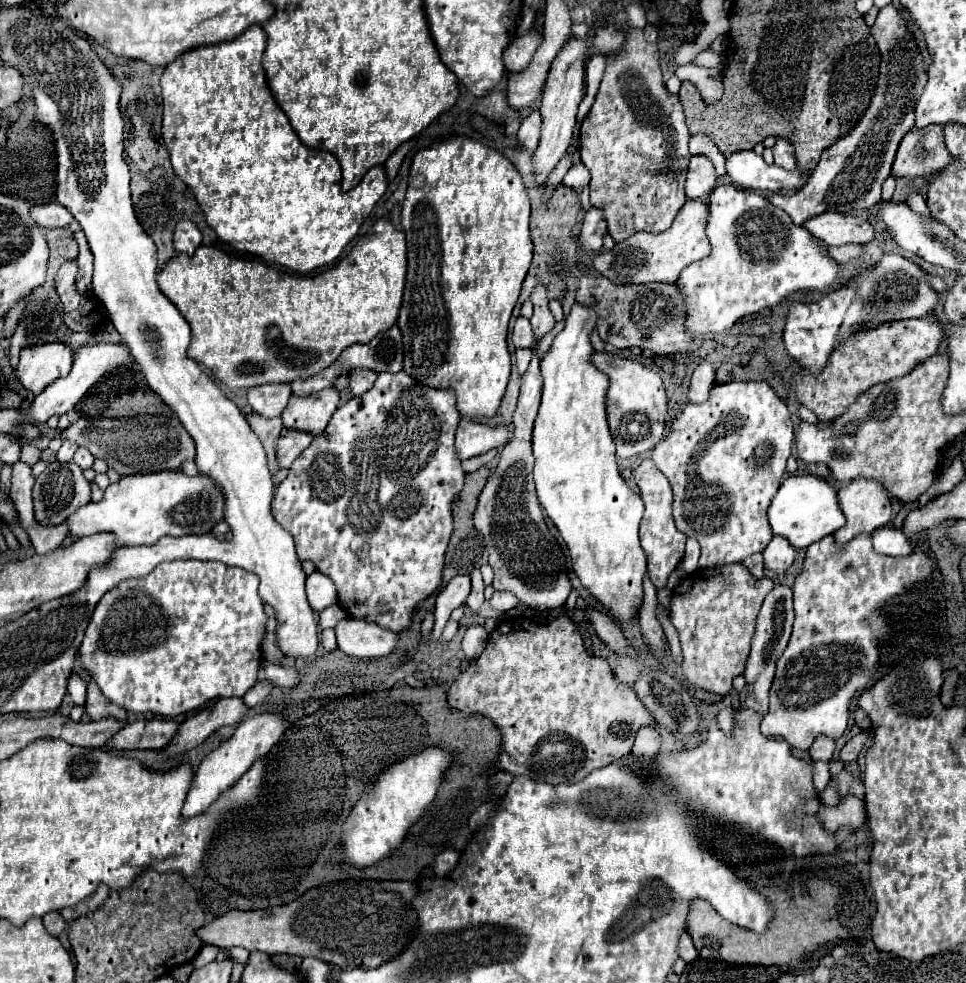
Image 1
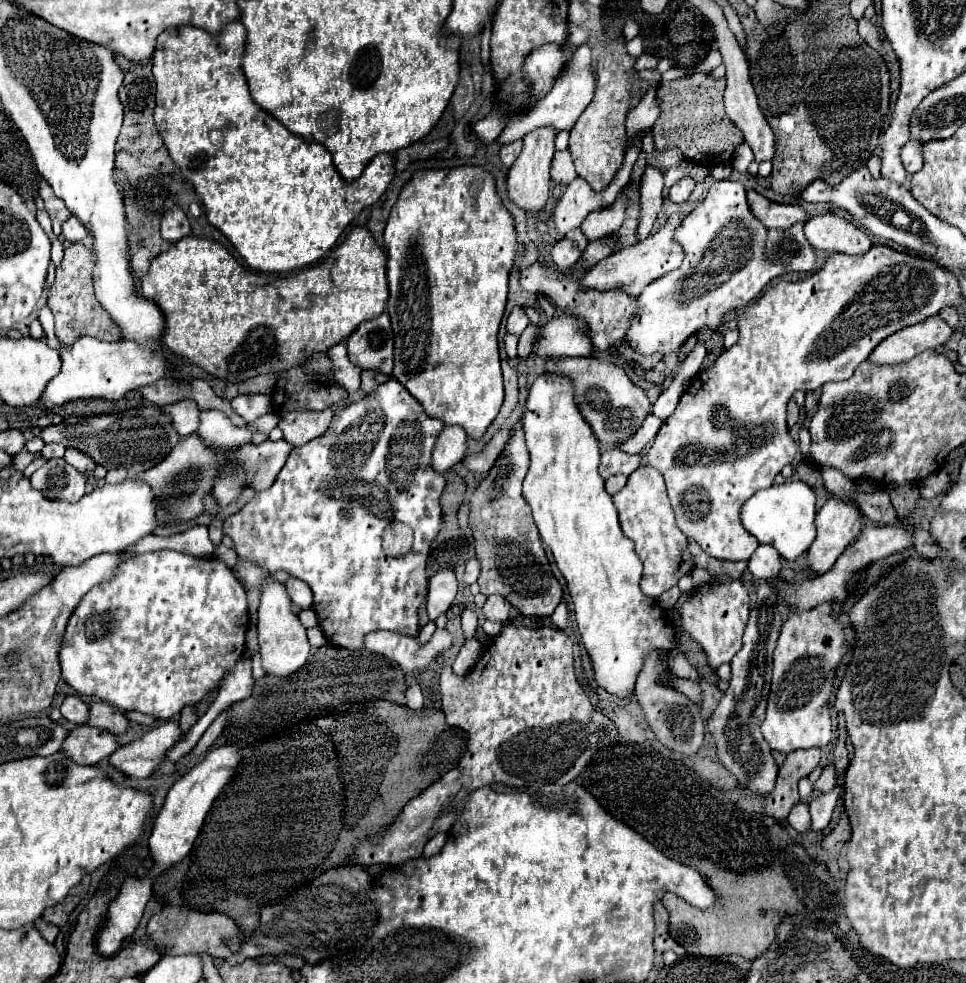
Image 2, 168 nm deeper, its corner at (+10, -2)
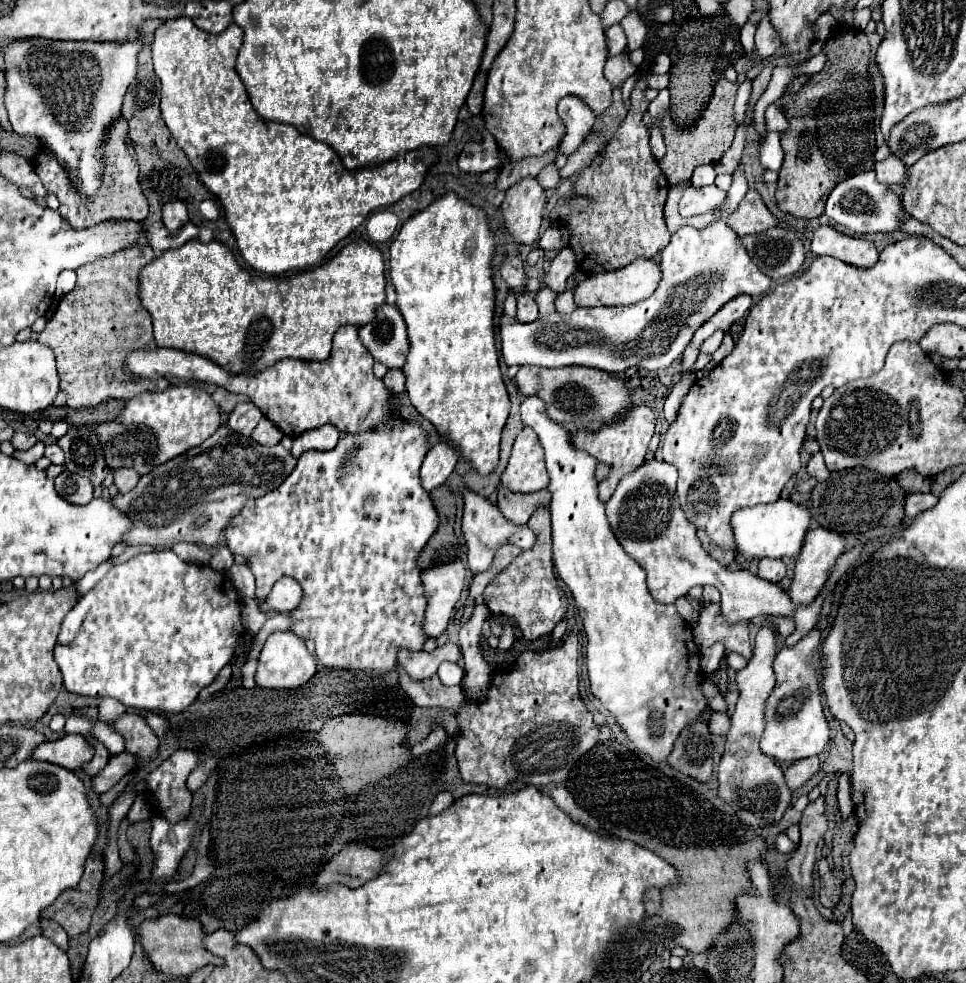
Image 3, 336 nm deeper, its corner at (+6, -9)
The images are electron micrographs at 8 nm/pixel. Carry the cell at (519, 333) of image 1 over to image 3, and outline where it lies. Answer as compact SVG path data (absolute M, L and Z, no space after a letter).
M529 295L517 297L517 319L521 323L531 323L533 319L537 319L537 303Z

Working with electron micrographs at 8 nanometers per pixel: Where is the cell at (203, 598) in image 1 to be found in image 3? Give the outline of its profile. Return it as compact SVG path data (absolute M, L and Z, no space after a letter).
M161 549L161 551L153 551L153 553L143 553L137 555L133 559L129 559L123 565L115 565L89 593L85 593L81 597L81 601L77 603L75 609L71 609L61 625L61 633L55 645L55 661L63 673L63 683L65 689L77 695L89 695L89 697L113 697L117 701L121 701L127 707L135 707L147 713L181 713L185 711L197 697L197 693L211 685L215 681L215 677L219 675L219 671L233 659L237 643L243 639L245 635L245 627L243 627L243 617L241 617L241 597L237 595L233 583L219 571L211 569L209 565L195 565L195 563L183 563L177 561L177 555L169 549Z

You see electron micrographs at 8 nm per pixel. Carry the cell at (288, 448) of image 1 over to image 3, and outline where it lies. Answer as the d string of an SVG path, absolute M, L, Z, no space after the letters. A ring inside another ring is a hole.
M221 425L201 445L177 455L175 459L155 467L151 473L139 479L139 485L125 495L111 497L135 523L133 531L125 535L129 545L159 545L169 547L179 541L215 545L221 531L243 509L247 499L263 497L277 489L279 483L291 475L297 459L281 445L261 447L251 445L251 439L239 437L227 425ZM209 517L205 525L197 525L197 519Z

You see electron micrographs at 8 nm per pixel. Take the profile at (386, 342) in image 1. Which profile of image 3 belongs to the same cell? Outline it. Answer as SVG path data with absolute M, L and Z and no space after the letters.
M383 305L377 309L375 323L359 329L359 339L371 353L371 357L383 363L387 369L401 369L409 351L409 339L405 335L405 321L395 305Z

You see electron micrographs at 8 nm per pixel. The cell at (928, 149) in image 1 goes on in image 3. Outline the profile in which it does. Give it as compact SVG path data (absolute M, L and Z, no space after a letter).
M889 155L881 163L875 163L875 171L877 171L877 179L887 185L905 185L909 179L907 165L893 155Z

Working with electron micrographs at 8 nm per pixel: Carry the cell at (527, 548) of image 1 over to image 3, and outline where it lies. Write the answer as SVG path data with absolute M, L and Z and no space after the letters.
M537 507L529 517L527 527L535 533L535 545L527 551L521 551L513 563L503 569L483 591L485 605L495 615L507 615L523 633L525 639L537 639L553 631L553 627L563 619L567 611L565 593L559 589L553 561L551 561L551 523L549 509Z

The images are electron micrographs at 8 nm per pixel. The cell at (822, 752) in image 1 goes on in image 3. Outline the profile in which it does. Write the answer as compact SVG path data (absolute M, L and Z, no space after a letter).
M807 757L801 761L795 761L785 771L785 783L791 791L801 789L815 773L819 773L819 757Z

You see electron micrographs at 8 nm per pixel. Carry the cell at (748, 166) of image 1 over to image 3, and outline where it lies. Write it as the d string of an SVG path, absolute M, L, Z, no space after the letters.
M875 171L853 175L853 177L841 181L839 185L835 185L835 189L831 191L831 195L827 197L827 203L825 203L825 215L829 219L833 219L835 223L839 223L859 235L901 233L901 225L903 225L905 217L909 217L903 207L901 197L897 193L893 193L889 189L889 185L879 183L875 177Z

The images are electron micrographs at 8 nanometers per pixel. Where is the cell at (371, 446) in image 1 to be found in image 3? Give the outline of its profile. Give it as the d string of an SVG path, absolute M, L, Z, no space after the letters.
M393 417L393 423L385 421L381 427L373 427L373 429L363 431L363 433L345 433L345 437L341 435L339 443L331 451L315 451L315 449L305 451L299 457L293 473L275 491L269 491L267 495L263 495L255 501L249 501L241 509L241 513L225 529L225 539L227 539L227 547L231 549L231 553L247 557L247 565L253 571L255 581L257 581L257 597L259 599L265 599L269 595L273 583L285 575L299 581L299 585L303 587L303 601L297 607L297 611L291 613L291 619L293 619L291 631L295 635L299 635L301 639L313 639L317 643L317 657L325 667L357 669L357 671L365 669L365 671L379 675L379 673L385 673L385 671L395 667L395 657L397 657L397 651L401 647L405 647L409 651L421 651L423 649L423 643L427 639L425 631L423 631L427 597L423 591L421 569L417 567L417 559L439 525L439 515L433 507L429 493L423 489L421 475L419 475L419 467L421 467L427 451L429 451L427 431L417 421L403 419L403 417Z

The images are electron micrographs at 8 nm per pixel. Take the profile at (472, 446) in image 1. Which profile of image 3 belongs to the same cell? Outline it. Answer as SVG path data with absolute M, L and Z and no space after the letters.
M437 443L429 449L429 453L425 455L425 461L421 465L421 481L423 487L427 491L443 485L447 481L447 477L453 473L455 465L457 465L457 451L453 447L449 447L447 443Z

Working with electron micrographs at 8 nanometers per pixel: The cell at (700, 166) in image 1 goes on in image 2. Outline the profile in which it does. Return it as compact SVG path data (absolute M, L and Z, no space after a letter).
M683 178L681 182L677 182L675 186L671 186L671 190L669 190L669 200L671 202L685 202L689 196L691 196L691 192L693 192L693 188L695 188L695 182L691 180L691 178Z

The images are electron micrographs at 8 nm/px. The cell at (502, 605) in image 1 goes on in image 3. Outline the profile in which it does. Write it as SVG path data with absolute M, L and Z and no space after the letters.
M507 623L507 625L503 625L503 633L499 637L499 649L509 649L513 645L513 641L515 641L515 627L513 627L513 623Z

